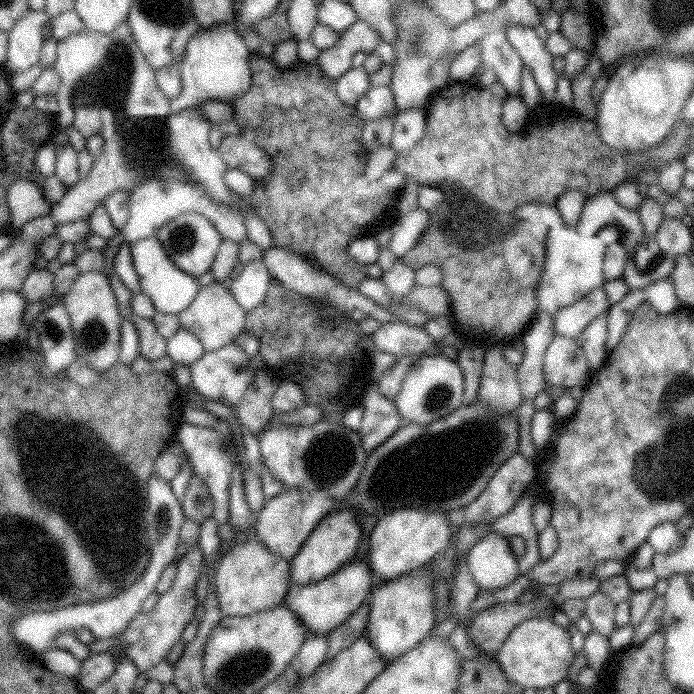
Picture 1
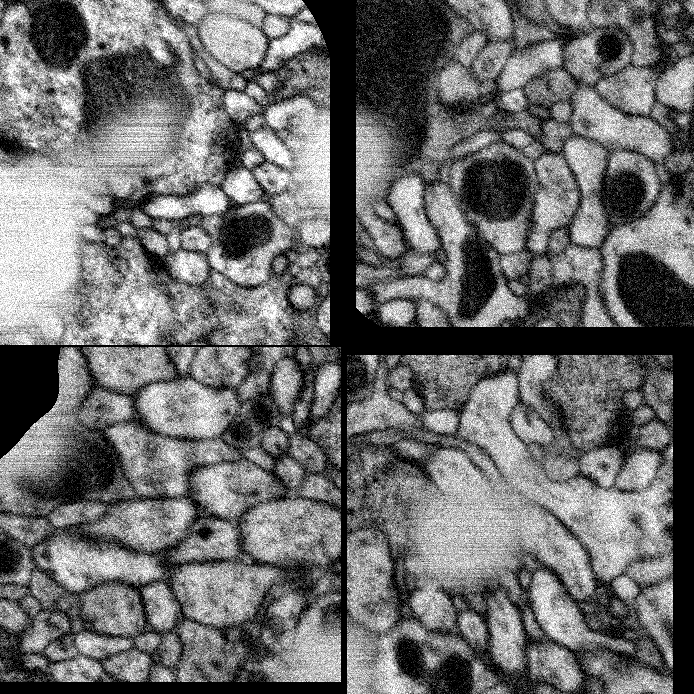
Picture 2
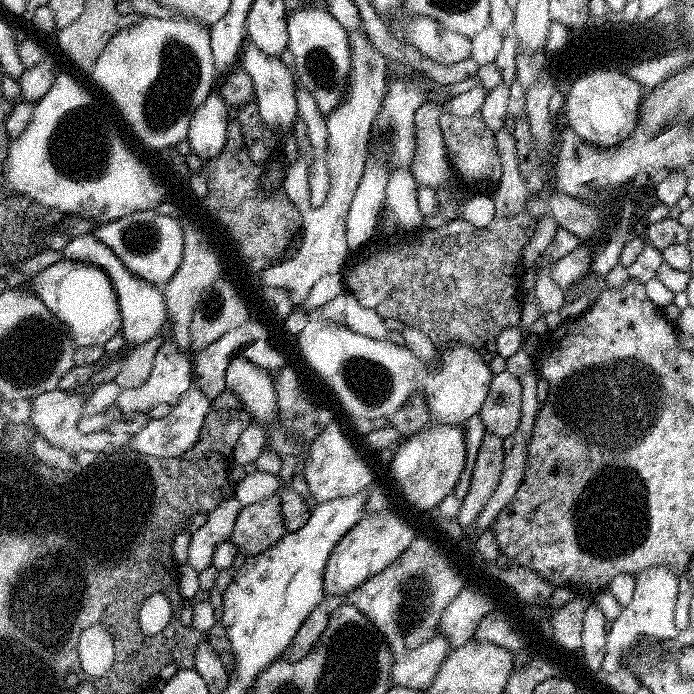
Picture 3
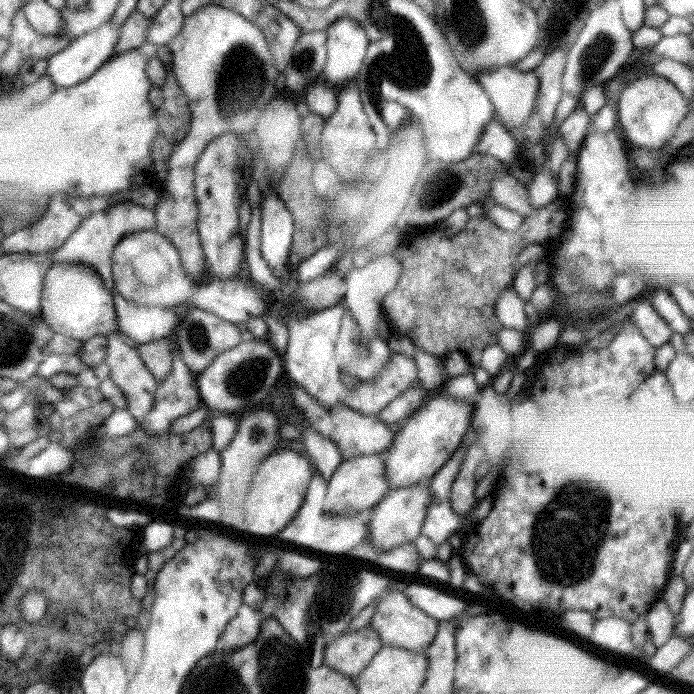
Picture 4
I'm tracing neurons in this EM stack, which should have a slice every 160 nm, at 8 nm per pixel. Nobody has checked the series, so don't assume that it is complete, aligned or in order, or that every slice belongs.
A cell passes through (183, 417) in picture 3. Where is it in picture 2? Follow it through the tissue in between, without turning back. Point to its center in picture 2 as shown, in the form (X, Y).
(476, 0)

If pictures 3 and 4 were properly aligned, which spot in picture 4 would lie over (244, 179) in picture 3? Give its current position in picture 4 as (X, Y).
(310, 168)

